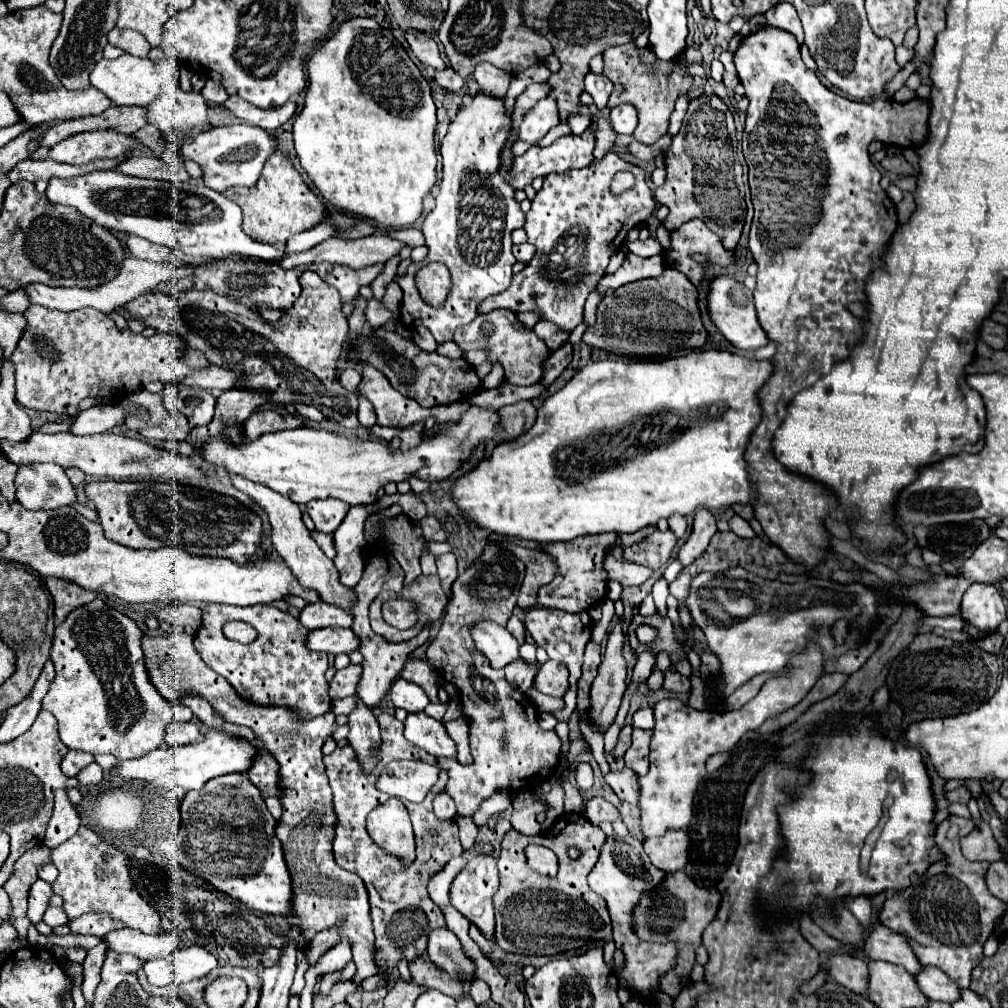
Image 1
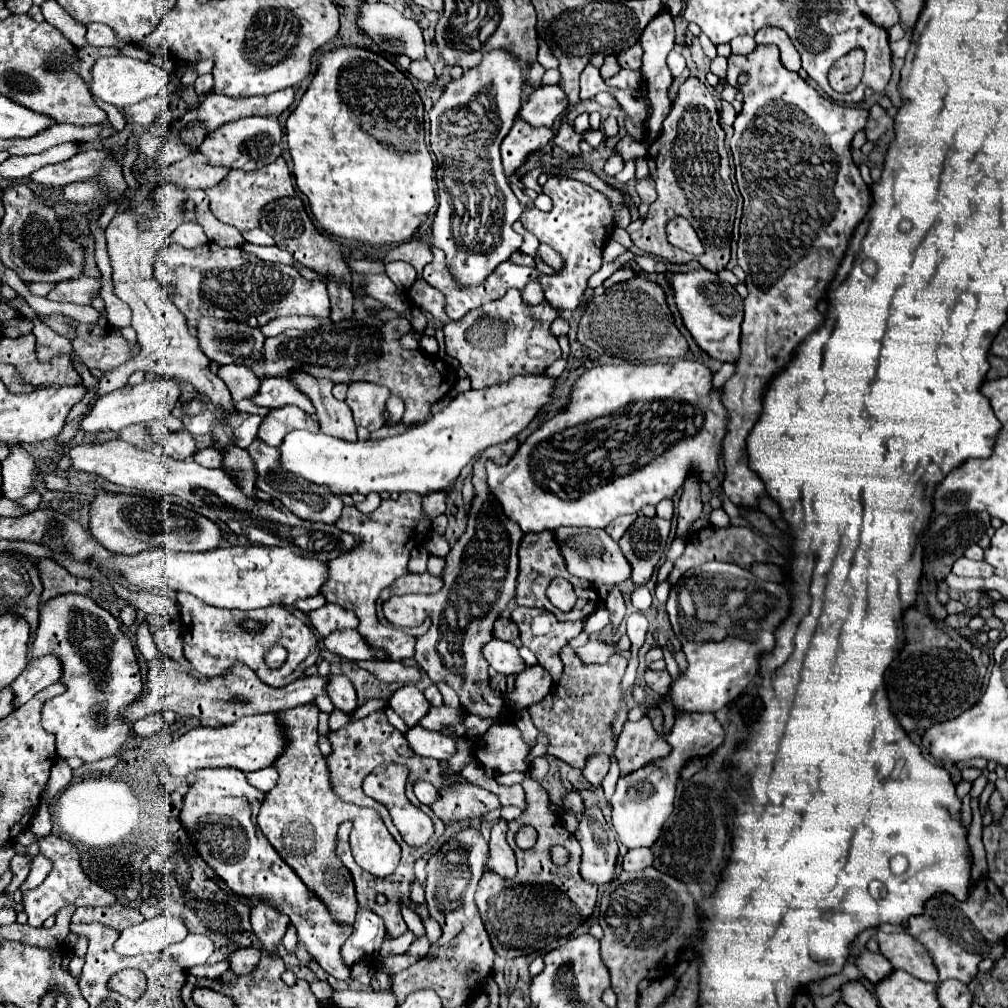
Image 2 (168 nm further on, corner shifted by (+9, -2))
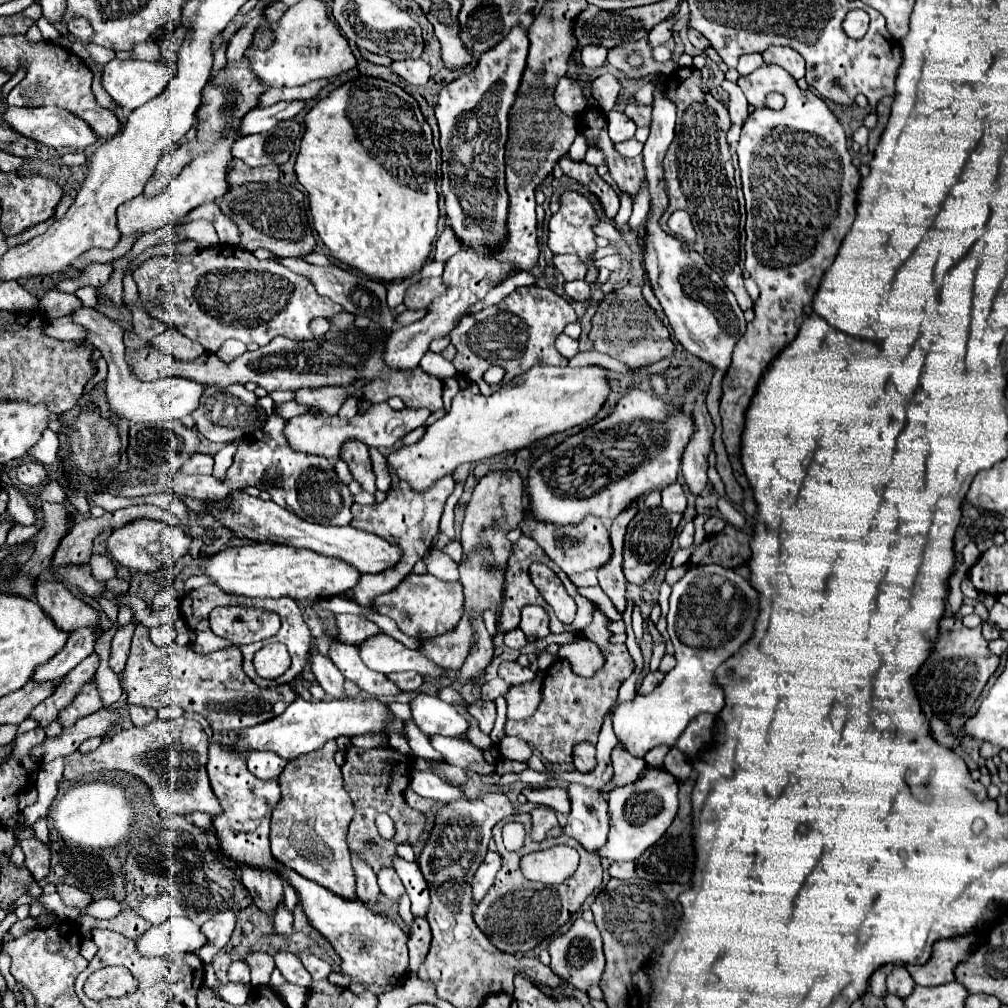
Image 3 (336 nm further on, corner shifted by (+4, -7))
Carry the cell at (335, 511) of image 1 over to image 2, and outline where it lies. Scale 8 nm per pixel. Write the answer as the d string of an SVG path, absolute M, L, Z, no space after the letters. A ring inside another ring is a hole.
M254 439L254 443L248 447L252 459L254 459L254 465L256 465L256 471L258 471L258 481L256 485L268 493L270 497L282 501L284 507L288 507L294 515L302 517L304 521L314 521L314 523L336 523L342 509L344 509L344 503L342 499L334 497L326 487L320 487L320 485L312 485L310 481L302 479L302 477L296 477L294 473L286 471L286 469L280 469L280 463L278 463L278 449L274 447L268 447L264 445L260 439Z

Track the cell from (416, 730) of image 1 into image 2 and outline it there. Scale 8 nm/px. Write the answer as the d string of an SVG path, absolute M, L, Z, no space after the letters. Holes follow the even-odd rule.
M416 725L416 727L410 727L404 735L410 749L414 749L414 753L422 757L434 757L442 761L442 759L450 759L456 753L454 741L440 731L430 731Z

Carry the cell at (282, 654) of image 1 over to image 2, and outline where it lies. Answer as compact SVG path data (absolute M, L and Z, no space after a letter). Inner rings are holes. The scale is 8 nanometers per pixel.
M178 593L178 605L184 639L184 657L196 667L198 673L206 677L224 677L224 673L228 673L234 667L234 663L244 663L260 677L262 683L270 687L282 687L290 685L290 681L296 681L298 677L304 677L304 667L316 665L320 657L318 637L314 629L280 605L270 605L266 609L252 609L252 611L232 611L206 605L204 601L198 601L190 593ZM246 619L260 623L262 629L258 631L244 629ZM276 645L284 647L288 651L288 657L282 663L282 667L272 669L266 663L264 655Z

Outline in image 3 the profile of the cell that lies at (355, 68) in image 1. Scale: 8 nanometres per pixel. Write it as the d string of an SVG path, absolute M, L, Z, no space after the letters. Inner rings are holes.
M361 76L355 82L347 82L341 88L333 90L329 94L329 98L321 100L305 118L307 122L307 130L303 134L301 140L301 150L297 154L297 164L295 164L295 172L297 172L297 180L299 184L307 190L309 196L309 210L313 216L313 226L319 234L319 238L323 240L323 244L329 248L331 256L337 258L341 264L349 266L351 270L357 270L359 274L379 280L383 284L391 284L395 280L405 280L411 278L415 274L421 272L423 264L429 260L431 256L431 246L433 240L437 236L437 220L439 220L439 194L436 190L435 182L437 180L437 152L433 146L433 136L431 136L431 128L425 122L419 104L415 102L415 98L411 94L407 94L405 90L397 88L391 82L379 80L379 78L369 78L369 76Z

